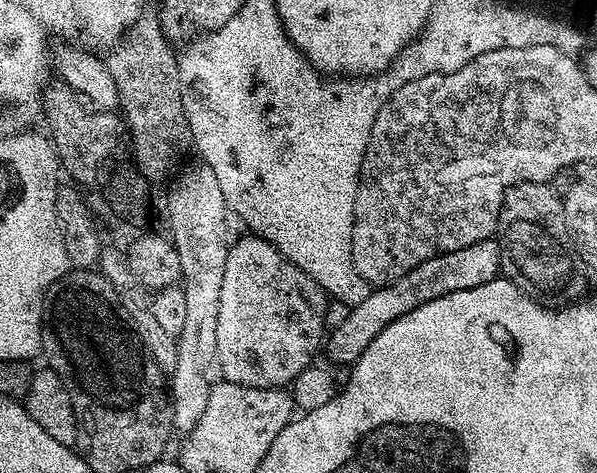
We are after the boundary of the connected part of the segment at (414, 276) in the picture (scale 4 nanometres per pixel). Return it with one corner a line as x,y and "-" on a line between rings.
496,237
479,240
479,244
467,244
467,248
435,256
419,264
419,268
411,268
407,276
389,282
386,286
370,289
370,294
362,302
353,302
347,312
347,320
334,330
328,331
327,341
323,346
324,353
329,353
328,361
334,367
352,367
359,360
359,356
367,352
367,344
371,344
371,340
375,340
375,336
379,336
379,332
383,332
387,324
399,320
399,316
407,316
407,312
415,312
419,304
431,304
431,300
439,300
439,296
479,288
479,284
487,284
500,274
501,244

